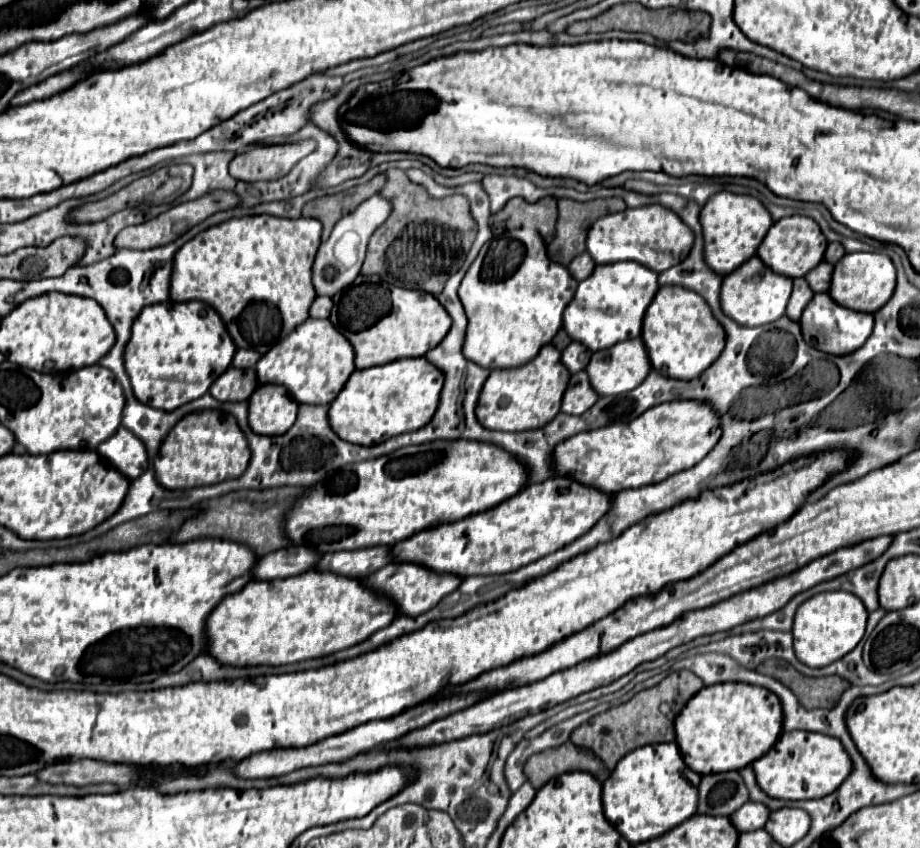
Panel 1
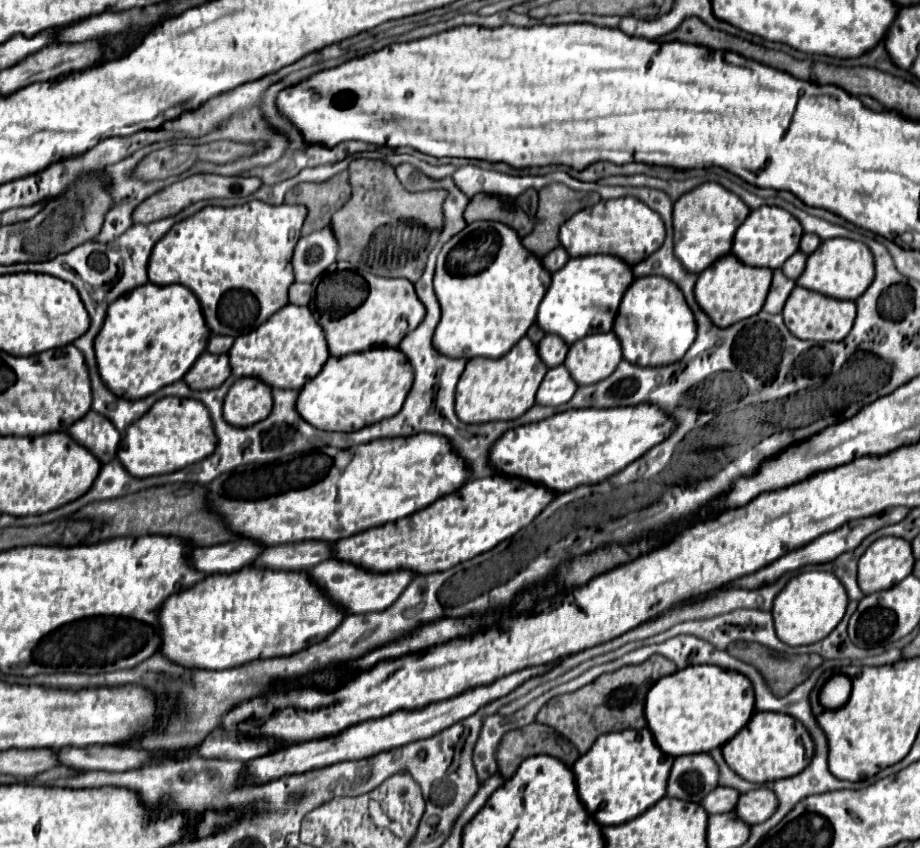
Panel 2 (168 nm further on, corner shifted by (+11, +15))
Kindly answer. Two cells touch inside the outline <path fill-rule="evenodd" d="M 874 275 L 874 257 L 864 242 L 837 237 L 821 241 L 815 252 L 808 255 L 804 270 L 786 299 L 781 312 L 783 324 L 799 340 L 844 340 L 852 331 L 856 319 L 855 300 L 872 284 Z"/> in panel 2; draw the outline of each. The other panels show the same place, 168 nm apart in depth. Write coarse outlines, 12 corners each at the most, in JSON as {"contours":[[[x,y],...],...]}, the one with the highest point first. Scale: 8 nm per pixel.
{"contours":[[[849,238],[821,241],[796,286],[857,300],[874,257]],[[795,286],[781,312],[799,340],[840,342],[857,315],[853,300]]]}

